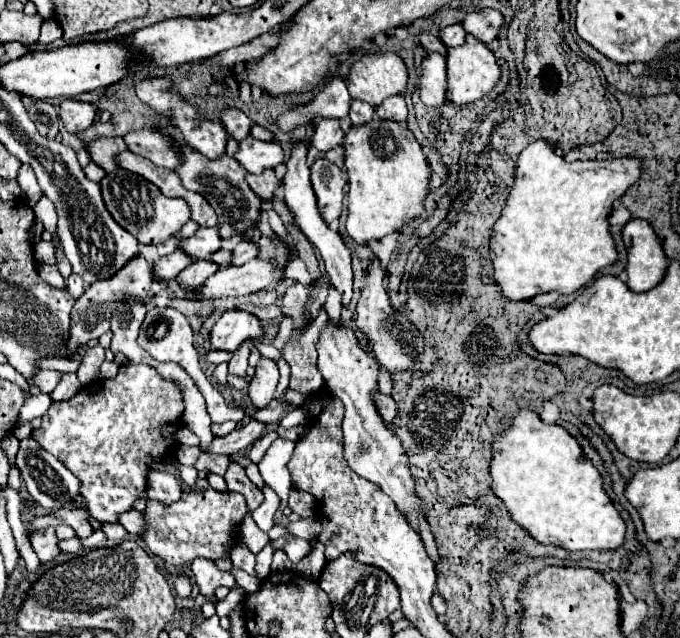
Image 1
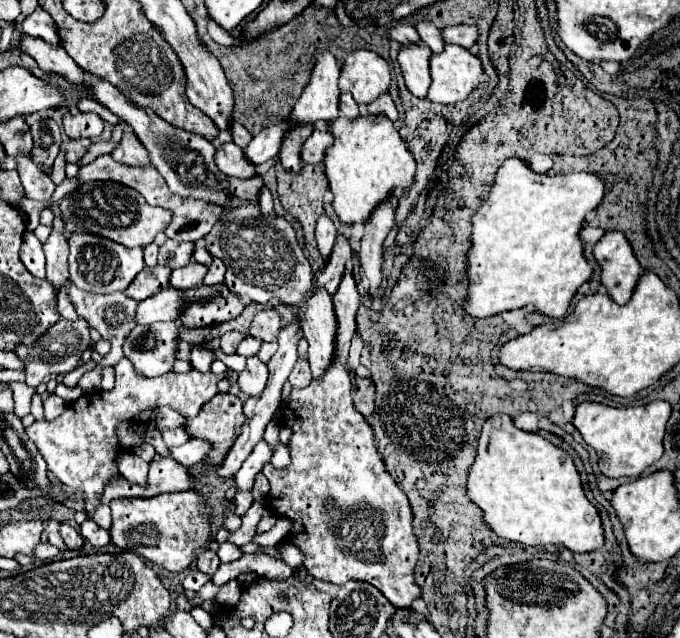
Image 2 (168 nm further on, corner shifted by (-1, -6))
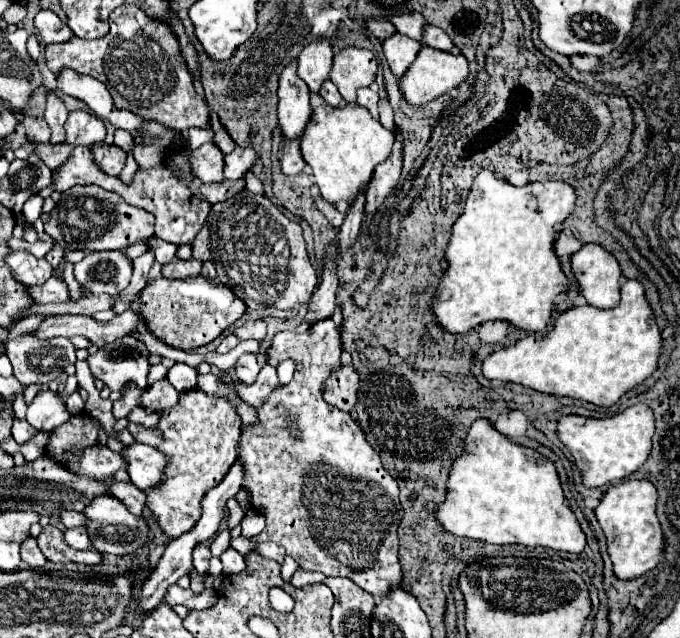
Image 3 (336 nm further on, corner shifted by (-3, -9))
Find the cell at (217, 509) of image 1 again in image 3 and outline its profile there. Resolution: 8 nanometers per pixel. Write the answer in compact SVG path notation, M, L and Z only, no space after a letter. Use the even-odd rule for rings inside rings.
M97 496L95 500L91 500L91 504L87 504L87 508L83 510L85 518L87 518L87 532L91 536L91 544L93 550L101 552L101 554L131 554L133 550L141 548L147 542L147 522L143 518L135 518L117 498L113 496Z

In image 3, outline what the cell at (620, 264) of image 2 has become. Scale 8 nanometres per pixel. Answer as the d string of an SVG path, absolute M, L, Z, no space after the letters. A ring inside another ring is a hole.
M585 244L571 256L571 270L581 296L595 308L613 308L619 304L623 274L619 262L601 246Z

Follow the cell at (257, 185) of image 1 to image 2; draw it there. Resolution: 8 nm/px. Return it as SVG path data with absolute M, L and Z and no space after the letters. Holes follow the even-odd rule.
M259 175L251 179L231 179L231 193L243 201L255 201L259 197L259 191L263 189L263 179Z

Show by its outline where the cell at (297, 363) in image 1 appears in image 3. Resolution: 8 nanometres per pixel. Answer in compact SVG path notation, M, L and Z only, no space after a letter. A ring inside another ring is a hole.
M255 320L255 322L245 322L243 326L235 328L233 334L239 338L239 340L263 340L265 338L265 332L267 332L267 326L263 320Z

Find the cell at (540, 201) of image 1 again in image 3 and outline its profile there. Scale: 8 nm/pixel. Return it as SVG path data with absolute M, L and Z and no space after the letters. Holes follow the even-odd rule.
M479 172L469 190L465 210L455 220L449 244L445 248L447 270L437 286L431 312L437 326L449 334L463 334L489 320L503 320L525 332L543 332L551 320L555 296L569 288L569 280L559 268L553 252L557 226L575 210L575 190L565 182L533 182L521 188L497 178L493 172Z

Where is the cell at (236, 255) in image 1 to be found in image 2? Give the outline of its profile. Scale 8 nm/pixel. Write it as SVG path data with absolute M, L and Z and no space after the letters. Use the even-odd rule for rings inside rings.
M215 259L213 261L213 265L209 267L209 273L207 273L207 277L205 277L205 281L203 283L207 283L207 285L221 285L223 283L223 279L225 279L225 263L221 261L221 259Z

